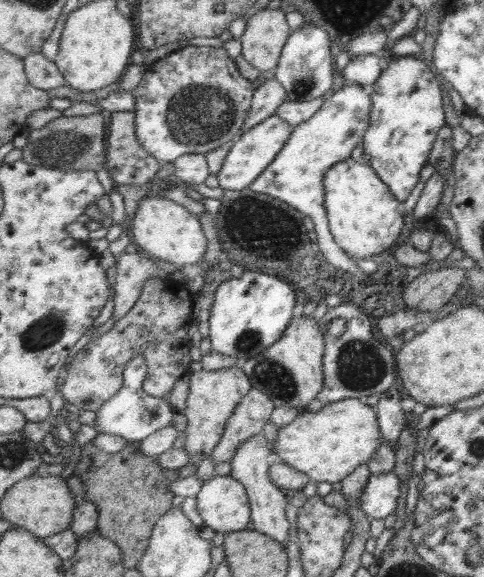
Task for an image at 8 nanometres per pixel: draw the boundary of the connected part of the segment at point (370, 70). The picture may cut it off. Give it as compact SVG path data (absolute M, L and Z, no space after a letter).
M360 54L350 58L349 63L342 70L344 84L355 84L371 90L371 85L379 74L383 72L385 64L381 63L376 54Z

